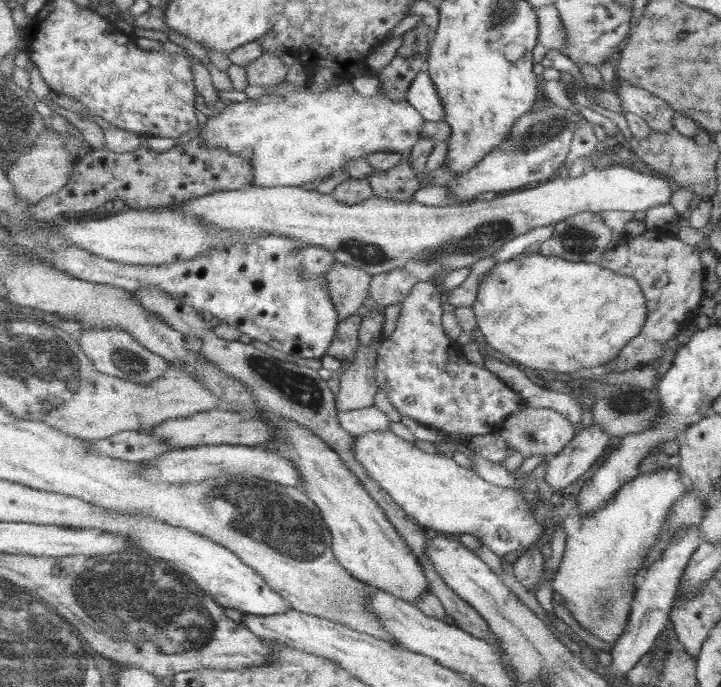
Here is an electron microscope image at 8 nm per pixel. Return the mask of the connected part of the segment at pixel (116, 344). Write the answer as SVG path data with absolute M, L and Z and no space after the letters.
M86 327L79 331L79 336L84 351L106 374L128 379L130 382L150 385L160 380L167 372L172 372L172 364L167 361L167 358L136 342L136 338L132 338L132 334L128 334L124 329Z

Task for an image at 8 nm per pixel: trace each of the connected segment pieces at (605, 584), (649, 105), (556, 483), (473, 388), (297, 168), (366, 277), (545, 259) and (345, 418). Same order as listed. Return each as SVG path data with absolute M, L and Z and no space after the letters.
M678 467L660 469L659 471L652 471L646 474L641 472L638 478L632 482L628 482L628 484L625 485L615 497L612 497L611 501L608 501L607 505L604 505L603 509L600 509L599 512L590 513L589 515L583 515L582 513L571 514L568 518L564 518L563 528L566 533L567 543L557 577L553 582L554 590L563 596L567 602L565 606L573 613L573 616L577 619L582 628L588 630L590 634L594 634L596 638L600 638L600 640L604 642L609 642L612 646L618 640L618 637L623 633L624 627L627 625L628 617L631 614L631 604L635 598L636 577L639 576L639 573L644 568L645 556L647 552L649 552L649 548L659 540L659 536L661 536L663 526L665 525L665 518L671 513L672 505L687 491L688 483L683 477Z
M622 80L616 93L621 98L623 110L637 114L650 128L661 133L674 129L672 119L675 110L666 101Z
M598 423L582 429L567 448L551 456L546 480L554 491L566 490L580 480L580 476L596 465L609 448L610 434Z
M432 281L419 282L403 302L403 311L390 339L380 348L377 378L394 406L404 415L441 430L466 444L470 437L502 432L506 421L526 405L505 380L486 366L472 364L442 326L444 298Z
M308 86L306 89L301 88L298 91L291 90L288 93L288 96L276 97L275 95L266 95L262 94L262 97L256 100L247 100L239 103L230 104L228 107L225 107L222 111L214 111L209 117L208 122L202 124L199 128L199 132L207 138L209 144L217 144L217 146L223 146L227 150L231 150L232 154L246 155L248 157L252 156L253 167L255 170L255 182L254 184L258 186L287 186L287 187L301 187L308 182L323 181L329 177L334 176L335 174L340 174L345 171L347 164L356 158L366 158L372 153L385 152L385 153L403 153L410 154L415 149L415 146L419 144L422 139L424 125L427 124L427 118L424 118L424 115L415 107L412 106L412 103L408 100L395 100L395 98L390 98L387 95L387 91L379 87L378 93L373 97L366 97L356 92L347 95L338 91L337 88L333 88L330 91L322 93L313 92Z
M338 260L326 278L340 321L358 313L366 298L371 296L372 274Z
M537 251L534 254L516 257L512 261L499 261L490 271L491 274L484 278L484 282L481 283L473 310L478 315L479 326L486 338L486 342L496 351L508 356L516 363L523 364L534 370L553 370L554 372L562 372L562 374L574 374L578 370L604 366L608 362L615 360L615 357L628 345L628 342L631 342L635 337L639 337L642 333L647 317L646 299L642 288L636 283L635 279L617 274L615 271L608 270L607 267L602 267L598 263L570 262L566 258L544 255Z
M376 405L360 410L340 411L342 426L354 436L364 436L375 430L390 430L391 418Z

